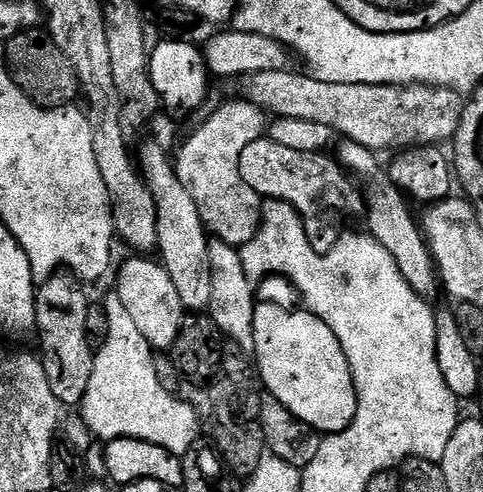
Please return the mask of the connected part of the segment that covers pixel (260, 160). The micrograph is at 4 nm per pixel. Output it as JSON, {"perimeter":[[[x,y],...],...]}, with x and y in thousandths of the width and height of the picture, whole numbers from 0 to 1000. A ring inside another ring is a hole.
{"perimeter":[[[545,278],[495,317],[495,350],[503,350],[503,366],[511,366],[542,404],[602,415],[634,447],[665,443],[671,435],[739,435],[745,427],[749,433],[760,419],[723,348],[673,309],[615,309]]]}

